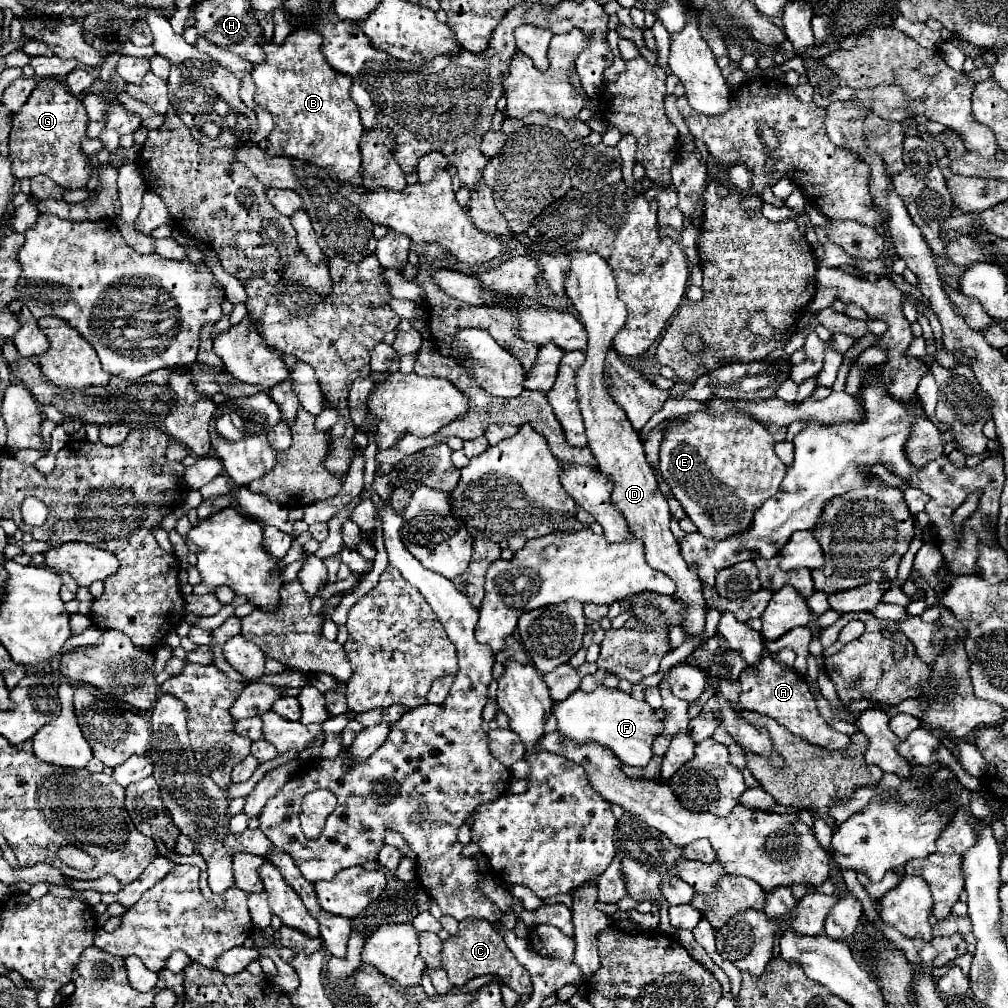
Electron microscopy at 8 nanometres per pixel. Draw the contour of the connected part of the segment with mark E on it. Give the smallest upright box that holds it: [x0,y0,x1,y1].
[659,412,787,540]

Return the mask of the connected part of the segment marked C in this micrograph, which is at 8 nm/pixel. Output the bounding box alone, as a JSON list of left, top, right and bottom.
[441,918,533,996]

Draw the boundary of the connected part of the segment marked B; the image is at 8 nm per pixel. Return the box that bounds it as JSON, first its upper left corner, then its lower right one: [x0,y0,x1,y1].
[253,28,363,182]

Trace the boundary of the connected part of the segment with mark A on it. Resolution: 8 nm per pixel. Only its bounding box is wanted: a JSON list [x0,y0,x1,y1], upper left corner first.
[739,656,849,750]

